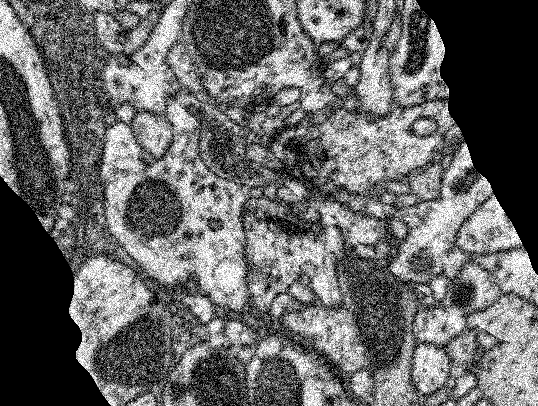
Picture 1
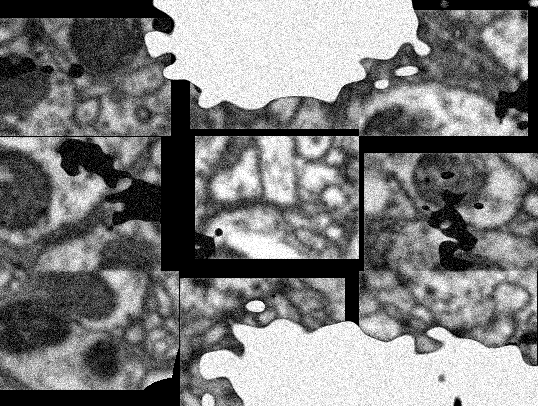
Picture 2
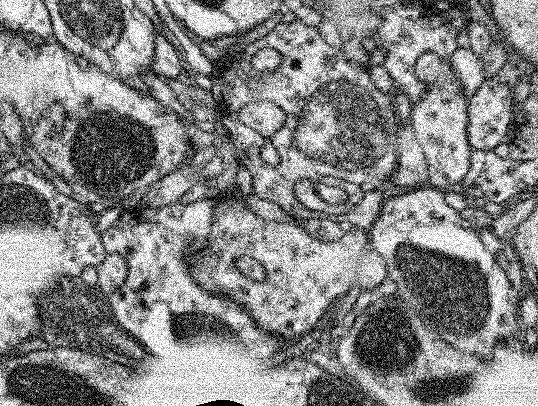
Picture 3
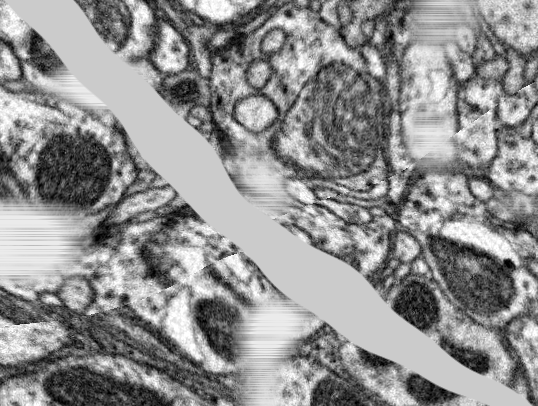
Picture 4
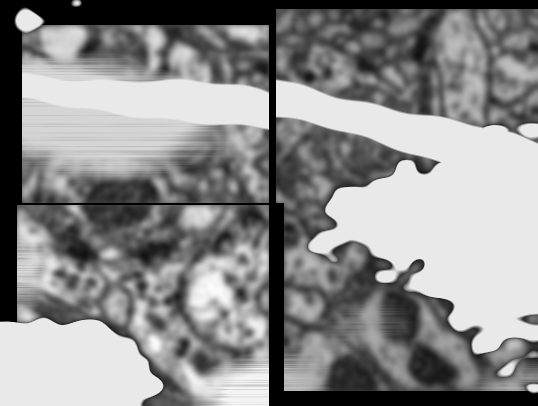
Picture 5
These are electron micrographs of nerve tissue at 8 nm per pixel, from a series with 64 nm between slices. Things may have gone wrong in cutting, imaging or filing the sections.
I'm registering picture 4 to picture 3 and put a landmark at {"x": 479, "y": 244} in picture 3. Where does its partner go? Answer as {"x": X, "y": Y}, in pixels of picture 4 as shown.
{"x": 507, "y": 244}

